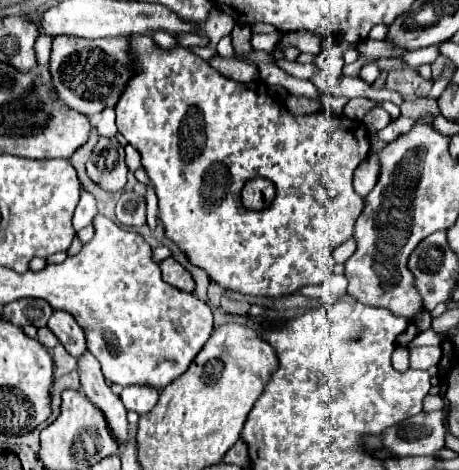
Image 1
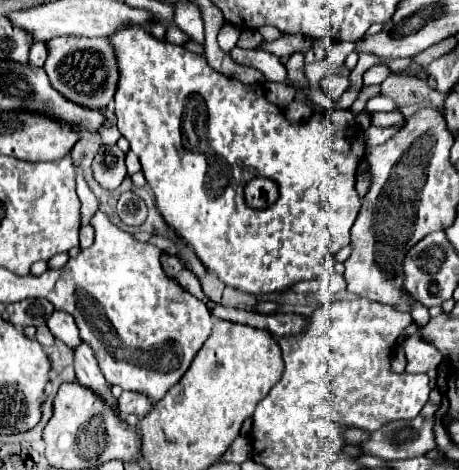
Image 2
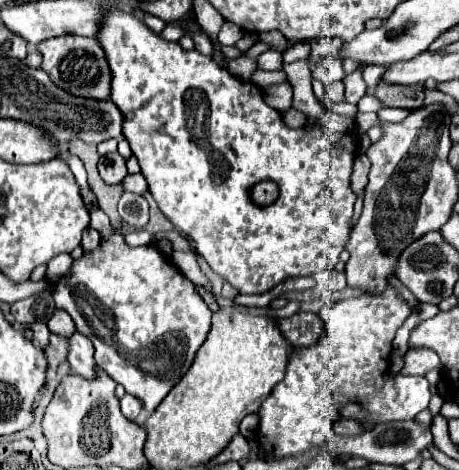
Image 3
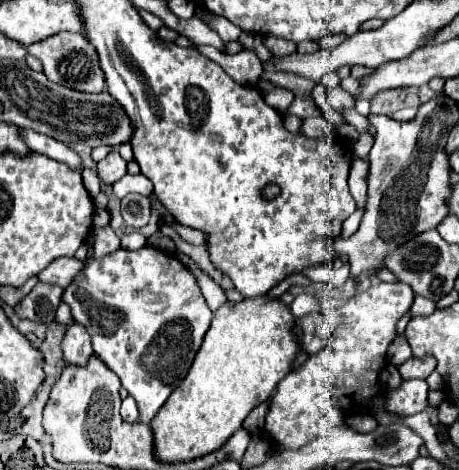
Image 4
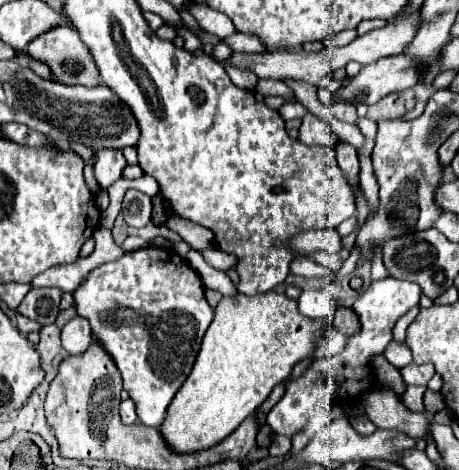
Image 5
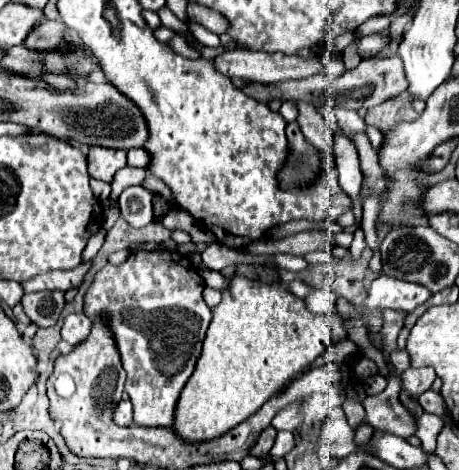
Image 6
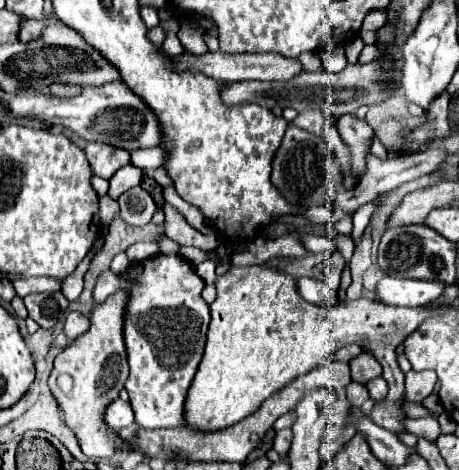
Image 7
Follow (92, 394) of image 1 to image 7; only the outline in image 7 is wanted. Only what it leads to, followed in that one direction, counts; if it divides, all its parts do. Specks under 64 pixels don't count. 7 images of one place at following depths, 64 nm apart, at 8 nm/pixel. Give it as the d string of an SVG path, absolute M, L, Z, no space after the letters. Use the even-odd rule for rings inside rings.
M70 312L68 318L66 318L66 324L64 324L64 334L66 334L70 340L74 340L74 338L78 338L80 334L84 334L88 326L90 326L88 316L84 316L84 314L80 314L80 312Z

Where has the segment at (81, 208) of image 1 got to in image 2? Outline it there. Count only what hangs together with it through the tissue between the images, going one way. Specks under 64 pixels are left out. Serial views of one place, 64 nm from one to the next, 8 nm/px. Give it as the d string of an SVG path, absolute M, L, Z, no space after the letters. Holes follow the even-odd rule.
M78 170L76 174L76 184L78 184L78 196L80 196L80 202L82 202L82 216L84 216L84 224L90 222L92 214L98 210L98 200L96 196L92 194L92 190L88 188L86 180L84 180L84 174Z

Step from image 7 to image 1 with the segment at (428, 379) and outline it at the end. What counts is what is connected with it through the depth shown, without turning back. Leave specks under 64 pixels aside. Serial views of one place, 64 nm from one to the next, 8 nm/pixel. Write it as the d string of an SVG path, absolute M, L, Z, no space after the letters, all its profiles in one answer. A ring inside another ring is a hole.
M416 346L410 348L410 368L428 370L440 362L442 350L440 346Z

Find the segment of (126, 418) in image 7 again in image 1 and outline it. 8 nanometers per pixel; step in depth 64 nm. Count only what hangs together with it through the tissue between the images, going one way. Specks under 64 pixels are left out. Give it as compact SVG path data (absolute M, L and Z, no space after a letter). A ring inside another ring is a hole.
M124 388L120 394L124 408L134 410L138 414L148 414L154 404L158 402L158 392L152 392L152 388Z

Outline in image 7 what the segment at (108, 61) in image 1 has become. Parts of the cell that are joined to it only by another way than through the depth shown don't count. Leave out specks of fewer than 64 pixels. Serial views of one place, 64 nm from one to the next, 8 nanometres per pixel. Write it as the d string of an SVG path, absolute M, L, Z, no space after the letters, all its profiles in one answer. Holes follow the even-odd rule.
M22 20L20 22L20 30L18 30L18 40L32 40L36 36L40 36L44 28L44 20Z

